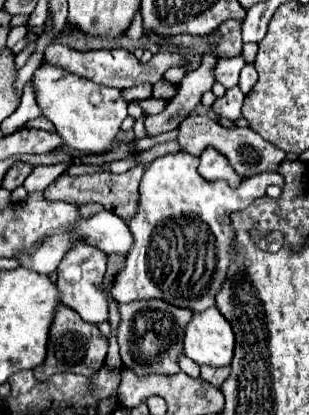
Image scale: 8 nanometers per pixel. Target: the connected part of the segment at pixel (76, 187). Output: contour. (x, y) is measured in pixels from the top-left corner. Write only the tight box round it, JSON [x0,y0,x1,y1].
[46,166,144,218]

